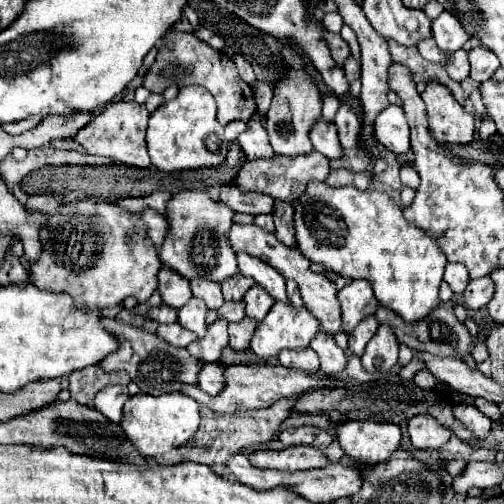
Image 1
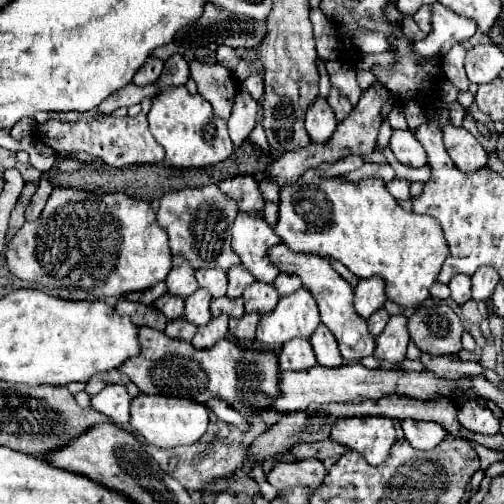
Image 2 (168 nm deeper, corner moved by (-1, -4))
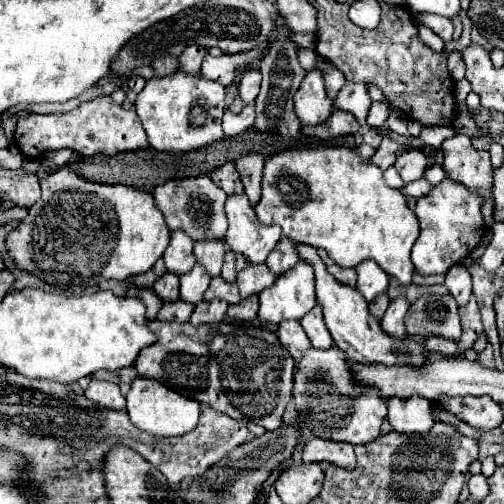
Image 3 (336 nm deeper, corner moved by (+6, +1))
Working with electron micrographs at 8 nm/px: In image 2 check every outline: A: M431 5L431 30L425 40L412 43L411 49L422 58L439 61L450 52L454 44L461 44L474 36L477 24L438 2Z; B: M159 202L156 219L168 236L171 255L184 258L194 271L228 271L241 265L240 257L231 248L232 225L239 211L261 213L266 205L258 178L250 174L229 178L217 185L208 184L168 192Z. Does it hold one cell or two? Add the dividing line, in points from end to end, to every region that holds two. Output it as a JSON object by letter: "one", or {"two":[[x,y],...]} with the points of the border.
{"A":"one","B":{"two":[[217,184],[217,187],[223,193],[236,202],[239,210]]}}

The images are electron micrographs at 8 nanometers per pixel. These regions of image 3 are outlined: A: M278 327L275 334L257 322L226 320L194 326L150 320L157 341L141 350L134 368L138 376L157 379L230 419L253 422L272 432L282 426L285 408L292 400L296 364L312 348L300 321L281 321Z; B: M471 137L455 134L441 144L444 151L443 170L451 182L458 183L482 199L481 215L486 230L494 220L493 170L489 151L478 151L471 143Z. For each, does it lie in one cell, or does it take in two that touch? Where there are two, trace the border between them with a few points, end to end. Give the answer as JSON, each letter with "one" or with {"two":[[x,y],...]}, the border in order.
{"A":{"two":[[276,334],[278,341],[292,357],[295,364]]},"B":"one"}

